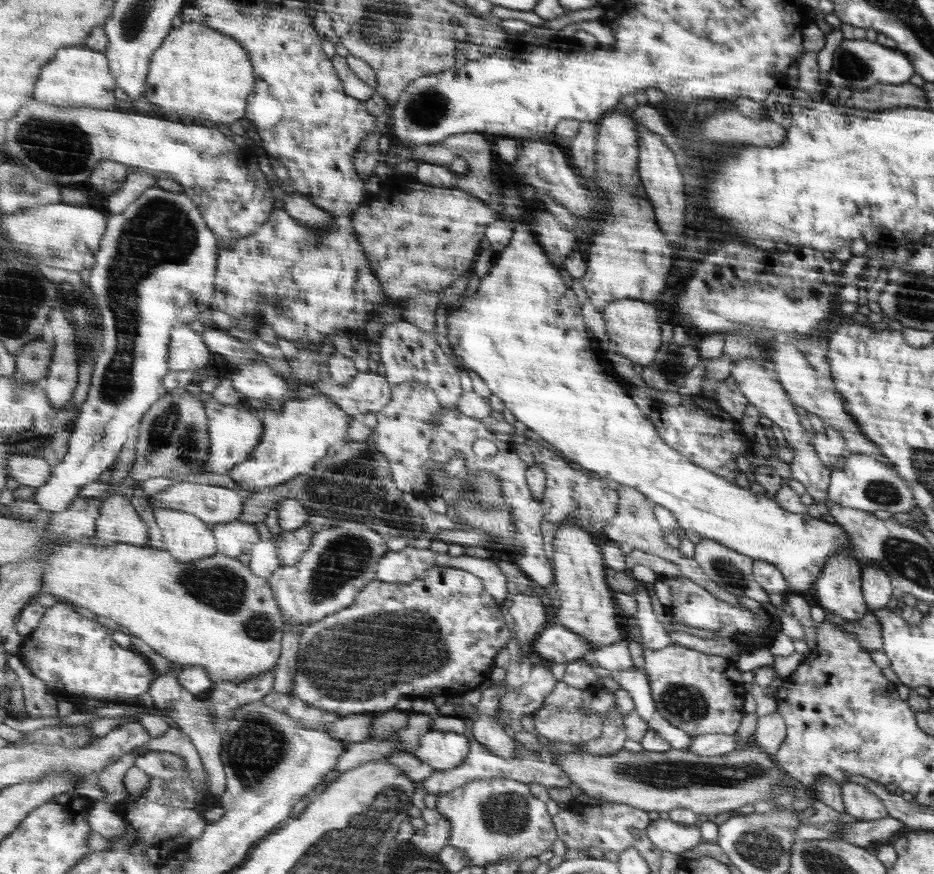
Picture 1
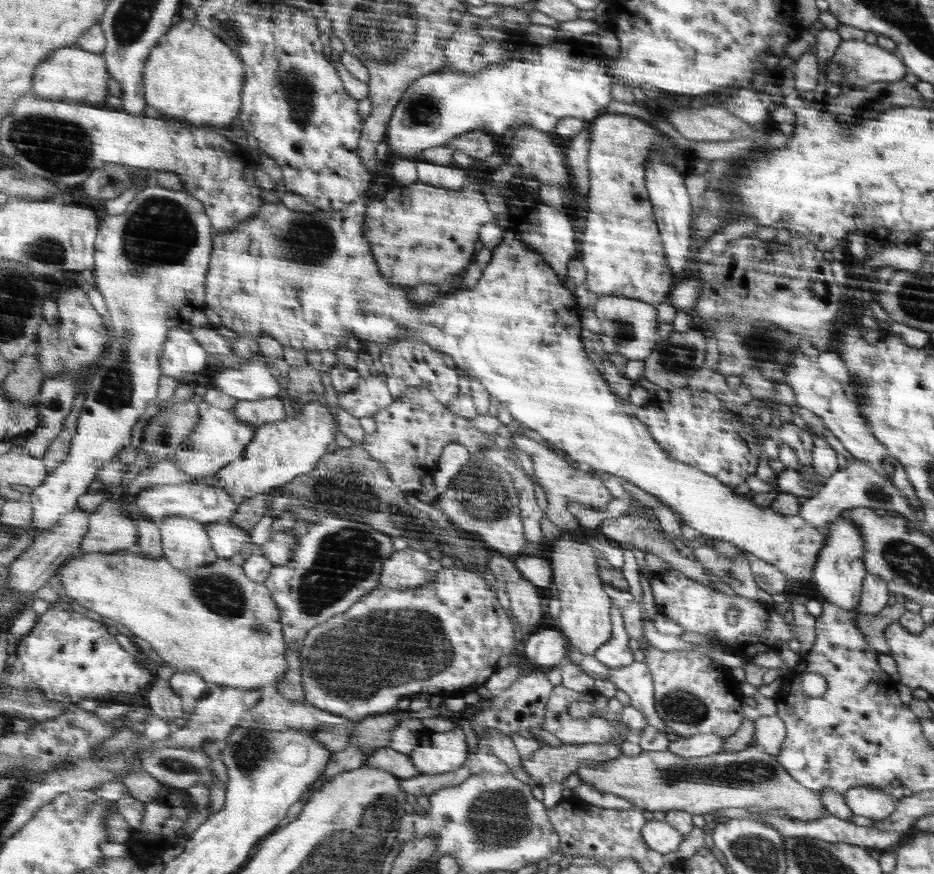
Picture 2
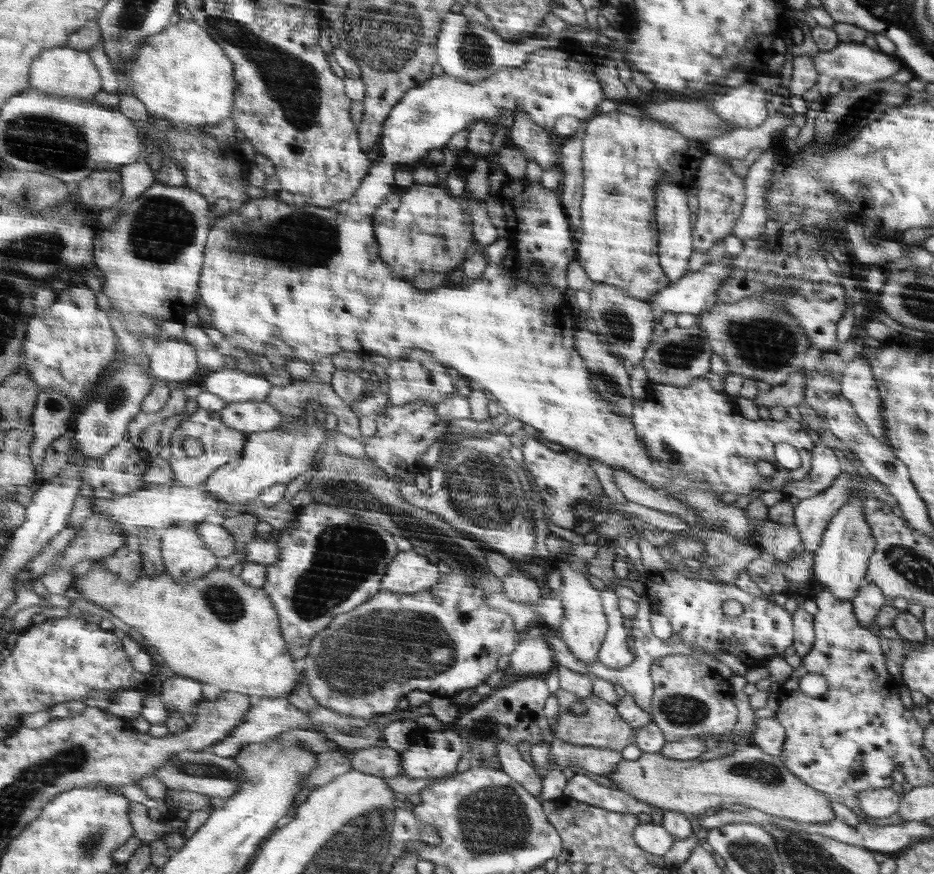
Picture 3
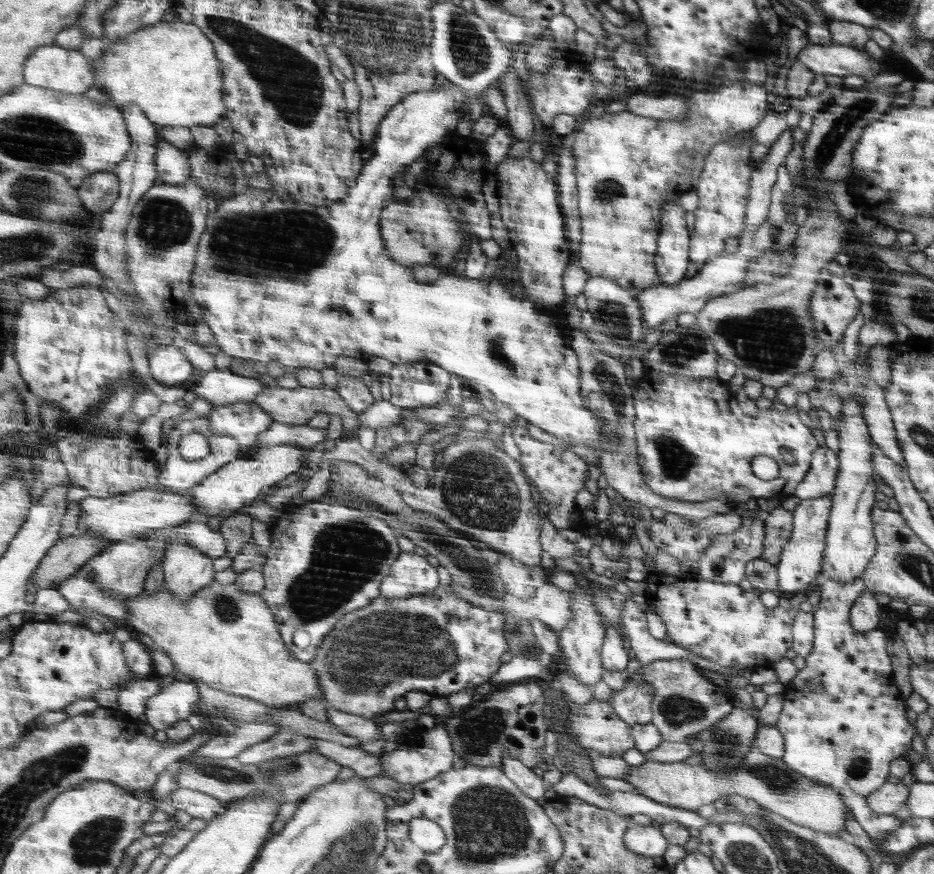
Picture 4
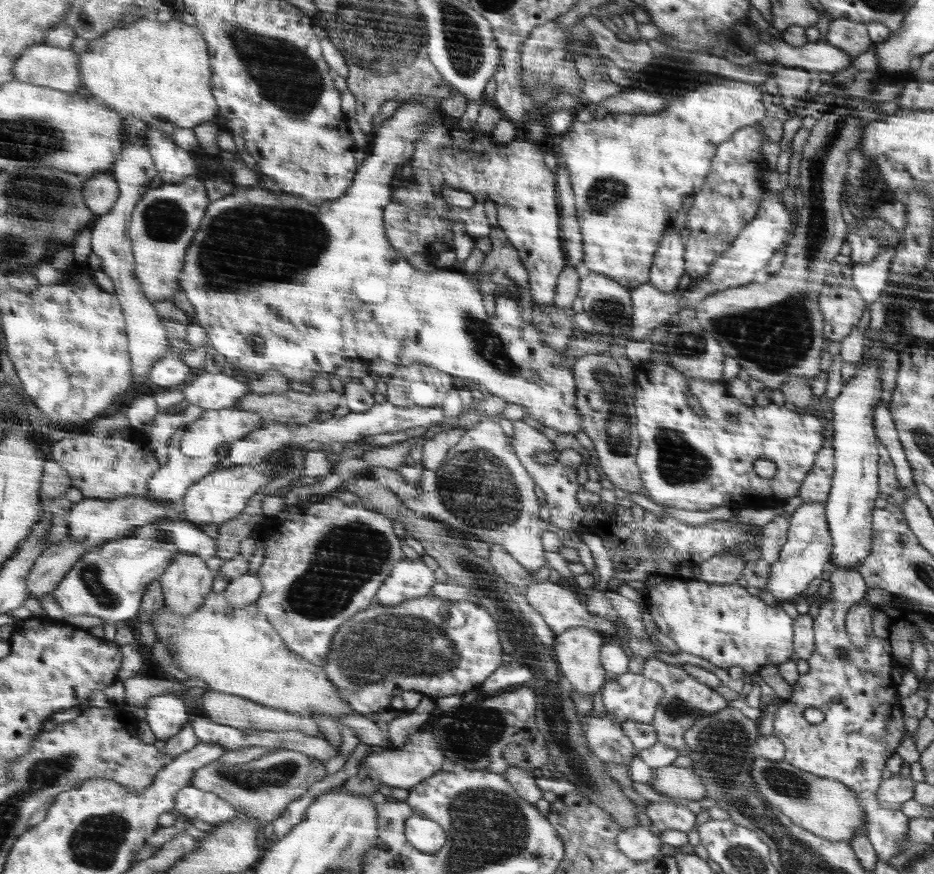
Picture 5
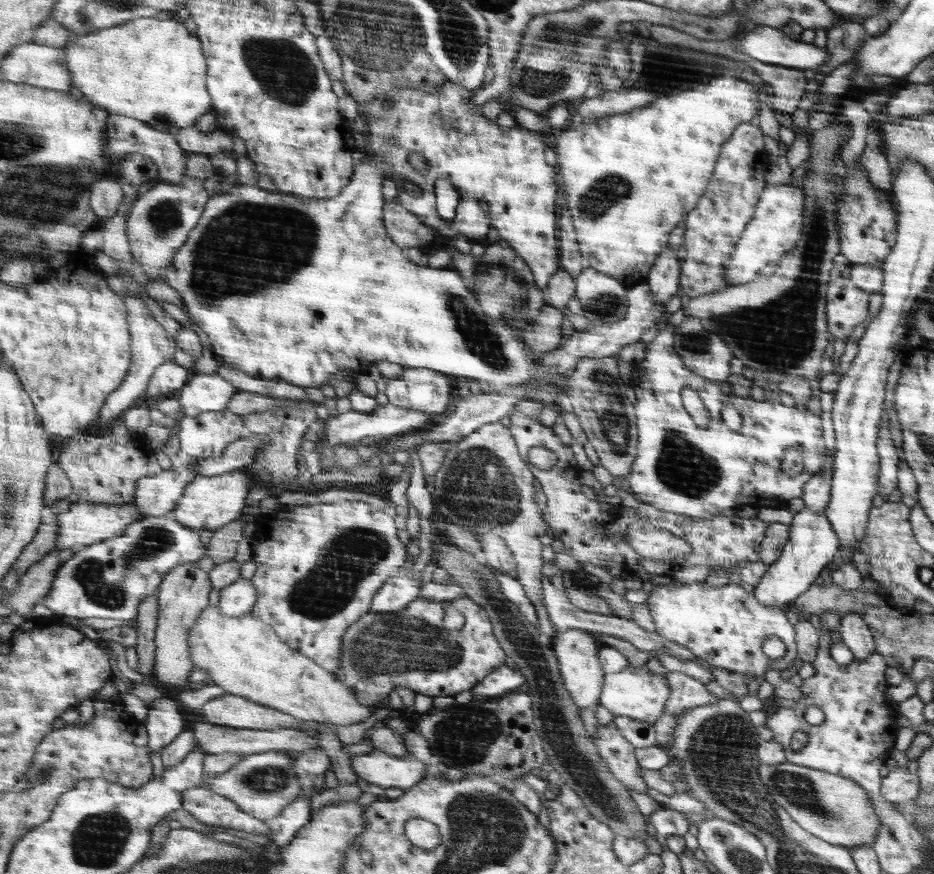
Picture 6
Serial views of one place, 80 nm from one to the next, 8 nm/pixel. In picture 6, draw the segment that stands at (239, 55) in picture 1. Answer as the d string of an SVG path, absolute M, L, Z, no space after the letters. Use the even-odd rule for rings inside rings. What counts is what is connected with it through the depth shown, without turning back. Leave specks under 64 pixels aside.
M174 16L166 20L150 17L137 18L136 20L129 21L114 28L101 29L100 31L94 32L94 34L79 36L77 42L70 42L65 50L68 53L69 67L75 80L75 86L84 92L86 100L91 101L96 106L100 106L102 110L106 110L110 114L128 115L148 122L163 131L177 131L181 128L196 126L200 118L214 110L214 100L209 89L209 59L205 55L205 47L202 44L203 42L199 34L191 34L183 20Z

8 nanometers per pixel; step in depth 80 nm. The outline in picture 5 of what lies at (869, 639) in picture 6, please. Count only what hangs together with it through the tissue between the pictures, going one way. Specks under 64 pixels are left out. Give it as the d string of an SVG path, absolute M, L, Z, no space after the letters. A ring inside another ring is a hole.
M858 601L846 618L847 634L855 647L865 647L873 632L873 607L868 601Z

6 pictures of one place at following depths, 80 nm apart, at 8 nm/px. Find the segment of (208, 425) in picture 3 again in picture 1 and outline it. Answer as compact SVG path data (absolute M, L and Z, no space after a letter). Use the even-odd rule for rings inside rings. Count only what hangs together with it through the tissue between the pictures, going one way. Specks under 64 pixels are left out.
M210 399L207 409L210 415L210 442L212 442L212 455L208 457L202 472L228 475L240 463L248 461L254 449L258 447L264 433L264 422L255 412L240 412L238 405L224 405L216 399Z

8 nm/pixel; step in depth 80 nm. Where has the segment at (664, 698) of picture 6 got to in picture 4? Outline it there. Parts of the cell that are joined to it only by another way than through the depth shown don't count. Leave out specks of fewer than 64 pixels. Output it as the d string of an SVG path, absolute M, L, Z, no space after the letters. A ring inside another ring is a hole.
M638 677L627 678L621 690L614 691L608 701L618 718L630 726L646 725L653 720L652 700L656 696L656 687Z

